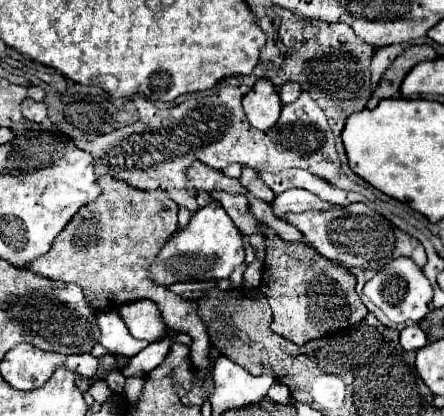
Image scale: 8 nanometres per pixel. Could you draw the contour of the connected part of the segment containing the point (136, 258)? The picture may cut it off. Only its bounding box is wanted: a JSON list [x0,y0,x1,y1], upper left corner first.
[28,176,210,382]

